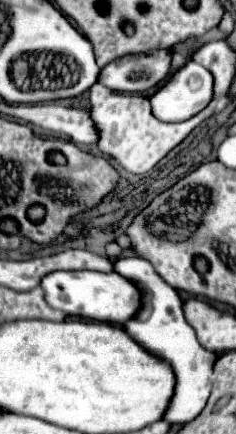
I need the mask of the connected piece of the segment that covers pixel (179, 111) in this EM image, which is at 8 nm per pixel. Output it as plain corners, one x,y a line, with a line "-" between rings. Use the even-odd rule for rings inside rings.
188,61
150,97
152,113
160,121
186,121
208,105
212,99
212,85
212,73
196,61

